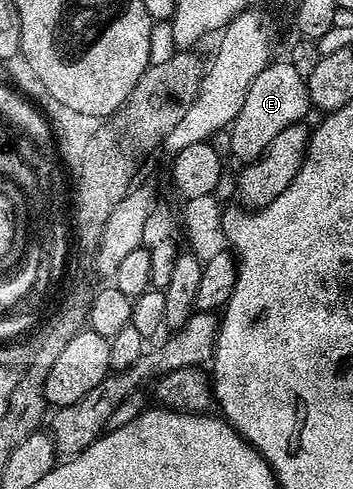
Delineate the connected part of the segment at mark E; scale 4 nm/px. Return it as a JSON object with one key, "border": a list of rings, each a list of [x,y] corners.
{"border":[[[271,61],[262,69],[260,76],[252,80],[252,88],[248,88],[248,96],[244,96],[244,108],[240,108],[234,125],[229,127],[231,152],[239,158],[239,163],[255,162],[279,132],[284,132],[288,124],[303,121],[307,117],[305,114],[311,113],[311,110],[306,79],[296,72],[293,62]]]}

